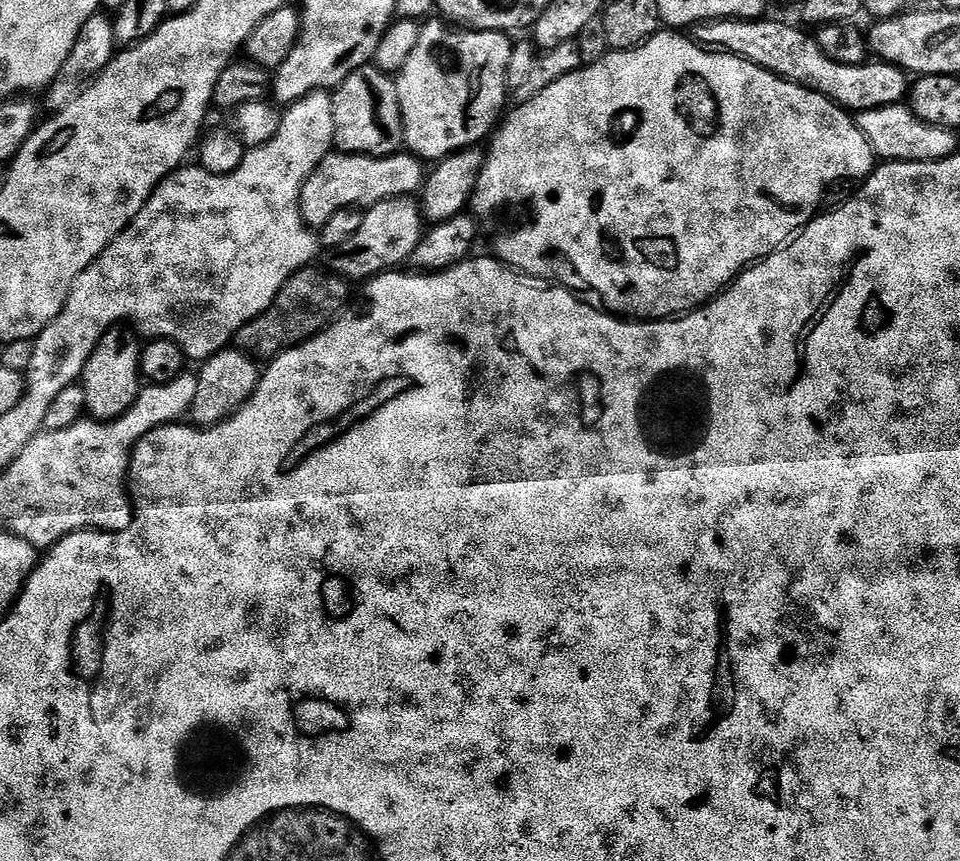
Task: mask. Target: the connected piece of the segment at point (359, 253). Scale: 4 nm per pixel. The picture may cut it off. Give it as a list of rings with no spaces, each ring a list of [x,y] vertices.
[[[416,196],[386,198],[373,208],[367,209],[362,218],[362,227],[343,246],[331,249],[327,267],[345,281],[367,282],[374,276],[407,265],[412,259],[418,242],[426,231],[424,213]]]

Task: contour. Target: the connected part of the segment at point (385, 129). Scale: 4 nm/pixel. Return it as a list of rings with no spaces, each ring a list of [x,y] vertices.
[[[365,66],[354,70],[346,82],[339,84],[331,93],[334,110],[335,151],[347,152],[350,156],[395,156],[404,144],[404,123],[402,110],[398,102],[398,90],[395,79],[389,73],[378,70],[375,66]]]

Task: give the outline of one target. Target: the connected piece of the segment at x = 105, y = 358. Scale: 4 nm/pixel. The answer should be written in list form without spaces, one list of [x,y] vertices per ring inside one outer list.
[[[117,326],[111,328],[98,342],[94,354],[84,367],[82,387],[86,394],[87,415],[93,420],[101,422],[116,420],[140,396],[142,377],[140,374],[140,350],[142,340],[131,327]]]

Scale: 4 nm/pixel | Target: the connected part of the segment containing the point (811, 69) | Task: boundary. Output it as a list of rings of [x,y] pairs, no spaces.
[[[768,19],[710,20],[707,24],[695,25],[694,39],[697,45],[711,51],[741,56],[784,80],[793,80],[803,88],[814,90],[849,114],[898,104],[909,95],[909,73],[897,64],[865,62],[858,66],[842,66],[842,62],[834,62],[834,58],[822,54],[822,46],[818,46],[815,35],[807,36],[803,27],[795,28],[792,24]]]

